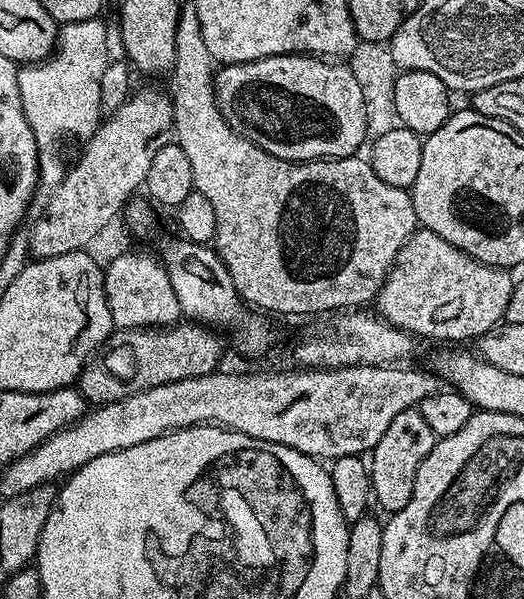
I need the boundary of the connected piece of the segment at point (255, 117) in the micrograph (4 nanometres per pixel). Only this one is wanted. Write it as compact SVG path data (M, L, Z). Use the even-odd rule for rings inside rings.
M281 54L280 56L261 58L255 62L231 62L223 65L215 73L214 95L216 96L216 104L224 116L224 120L233 130L240 132L240 136L252 140L252 144L264 148L264 152L268 152L272 156L283 158L289 162L313 162L327 158L348 158L357 155L361 151L358 149L361 148L362 141L367 141L368 138L366 132L367 112L363 93L360 92L360 85L356 82L356 78L353 76L349 65L343 64L338 60L315 58L309 54Z

